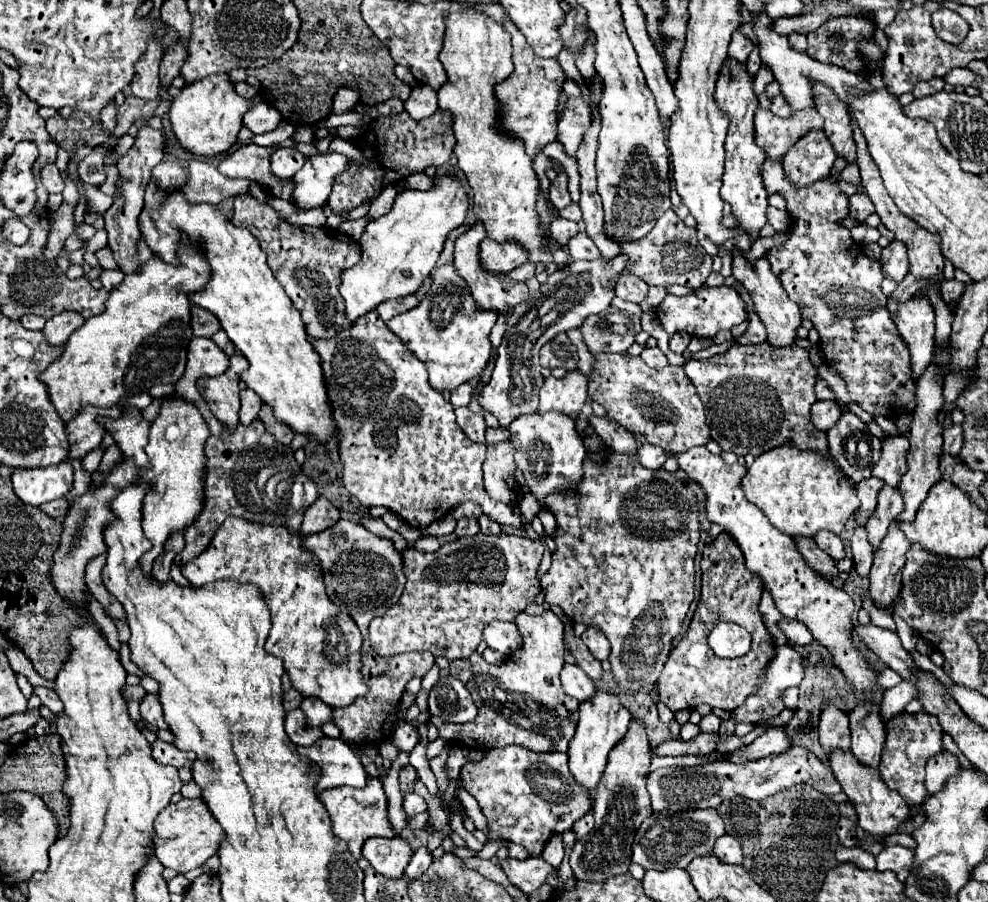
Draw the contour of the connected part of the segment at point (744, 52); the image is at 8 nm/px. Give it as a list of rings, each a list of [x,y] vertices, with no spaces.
[[[734,32],[734,38],[732,38],[730,46],[728,46],[728,58],[736,60],[738,64],[746,64],[746,58],[748,58],[752,46],[754,46],[754,42],[750,38],[746,38],[740,32]]]

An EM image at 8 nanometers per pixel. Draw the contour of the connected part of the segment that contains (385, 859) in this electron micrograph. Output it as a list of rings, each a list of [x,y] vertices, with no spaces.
[[[370,838],[362,846],[362,856],[370,866],[388,878],[400,878],[412,854],[404,838]]]

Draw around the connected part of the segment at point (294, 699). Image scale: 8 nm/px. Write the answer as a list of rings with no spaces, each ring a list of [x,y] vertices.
[[[288,690],[288,692],[284,692],[284,710],[286,712],[290,712],[290,710],[294,710],[294,708],[298,708],[300,706],[300,702],[302,702],[302,694],[298,692],[298,690]]]

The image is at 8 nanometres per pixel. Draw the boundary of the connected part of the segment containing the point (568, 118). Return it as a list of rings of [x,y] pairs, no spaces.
[[[568,98],[562,118],[558,122],[558,142],[564,146],[564,152],[572,158],[576,158],[578,146],[582,144],[584,132],[592,124],[592,114],[586,106],[586,102],[580,98]]]

